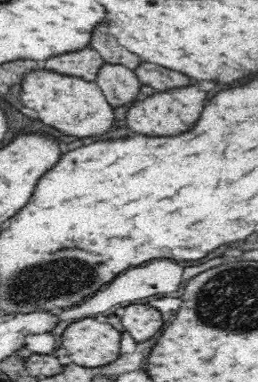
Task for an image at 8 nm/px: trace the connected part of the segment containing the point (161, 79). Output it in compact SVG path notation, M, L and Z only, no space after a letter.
M141 62L135 69L141 84L150 85L157 92L167 91L175 87L189 85L191 79L177 71L151 62Z

